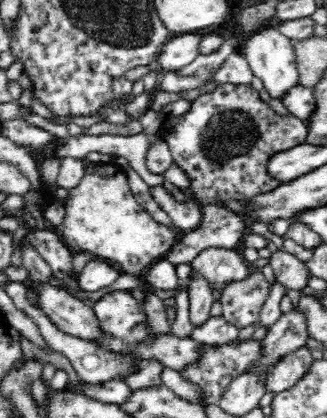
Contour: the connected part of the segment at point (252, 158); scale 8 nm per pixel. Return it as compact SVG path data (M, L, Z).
M224 83L219 84L215 91L193 99L191 109L187 110L187 113L165 122L161 136L167 142L173 161L193 179L188 194L202 205L202 221L199 225L193 230L182 232L179 241L164 254L163 259L177 266L190 264L201 251L210 248L239 249L244 235L248 233L249 223L241 215L227 208L226 201L255 197L255 193L263 193L264 190L275 189L277 185L281 185L279 180L267 174L267 161L273 153L305 143L307 124L291 114L277 115L269 104L261 101L259 91L249 83Z

